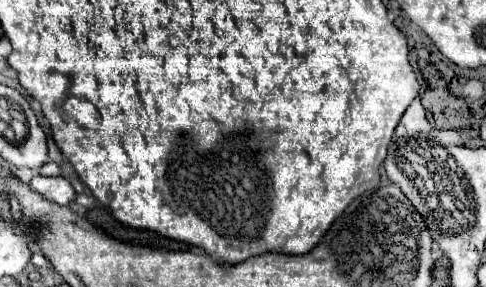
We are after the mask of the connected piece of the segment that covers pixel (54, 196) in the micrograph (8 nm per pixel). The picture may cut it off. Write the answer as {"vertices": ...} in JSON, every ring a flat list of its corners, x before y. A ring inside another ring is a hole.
{"vertices":[[34,176,30,180,30,190,38,192,46,200,58,204,58,206,68,206,70,202,76,200,76,192,72,184,66,178,46,178,46,176]]}

